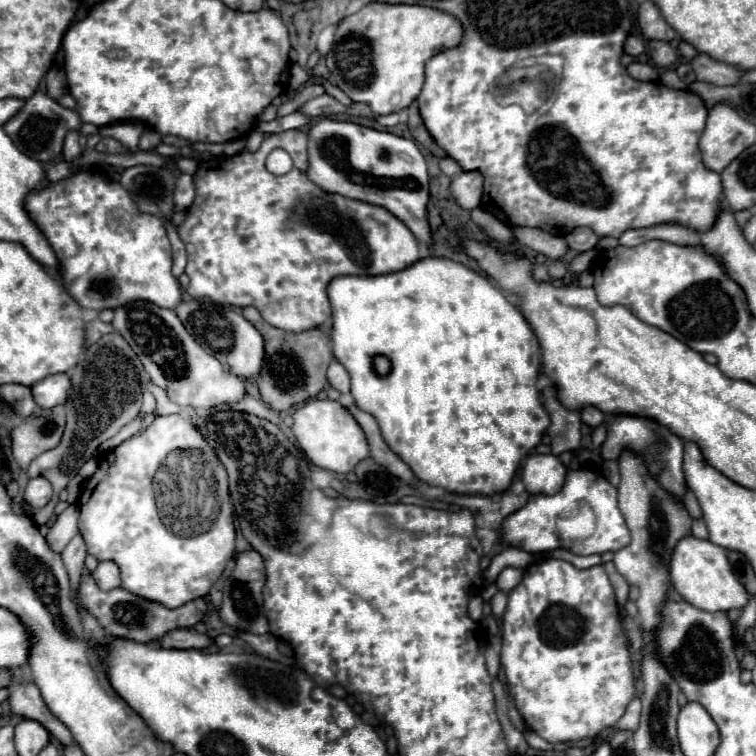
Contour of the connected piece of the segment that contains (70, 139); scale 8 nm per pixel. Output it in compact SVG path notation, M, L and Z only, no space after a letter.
M69 131L69 135L65 135L63 155L65 155L65 161L73 161L81 155L81 145L79 145L79 133L77 131Z

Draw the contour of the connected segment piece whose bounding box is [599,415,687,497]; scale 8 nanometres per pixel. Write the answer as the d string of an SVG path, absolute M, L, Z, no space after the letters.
M619 415L613 419L613 423L607 427L607 439L601 445L601 457L603 459L619 459L621 451L625 447L631 447L639 455L645 457L649 465L649 473L661 483L663 489L667 489L675 497L683 497L685 493L685 475L683 475L683 441L673 435L667 427L661 427L653 419L645 417L633 417L633 415Z

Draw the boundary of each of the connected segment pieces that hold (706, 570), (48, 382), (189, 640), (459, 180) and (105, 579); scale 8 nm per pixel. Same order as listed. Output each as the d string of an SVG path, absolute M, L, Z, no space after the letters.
M687 535L685 539L677 541L677 547L673 547L673 563L669 563L669 577L673 579L675 593L703 611L743 609L749 601L747 589L733 575L725 549L707 539Z
M59 373L59 375L49 375L43 381L35 383L31 391L33 391L35 403L43 409L49 409L67 401L69 387L71 387L69 377L65 373Z
M185 627L165 633L157 645L165 649L203 649L209 645L209 637L197 633L193 627Z
M463 171L451 181L451 193L463 209L475 209L481 203L483 175L479 171Z
M101 561L93 573L93 579L103 591L111 591L121 587L121 577L119 577L119 567L113 561Z

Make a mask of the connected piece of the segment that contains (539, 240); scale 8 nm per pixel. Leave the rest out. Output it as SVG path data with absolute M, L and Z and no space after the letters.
M511 227L515 239L527 247L531 247L537 253L543 253L545 257L559 259L567 251L567 243L563 237L551 235L547 231L535 229L535 227Z

